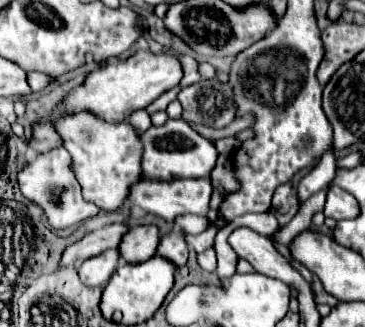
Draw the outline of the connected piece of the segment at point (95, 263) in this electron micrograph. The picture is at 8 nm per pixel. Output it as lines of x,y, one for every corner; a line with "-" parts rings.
108,249
96,257
86,259
80,265
80,279
90,285
90,287
104,287
110,281
110,275
116,271
120,263
120,251
118,249

